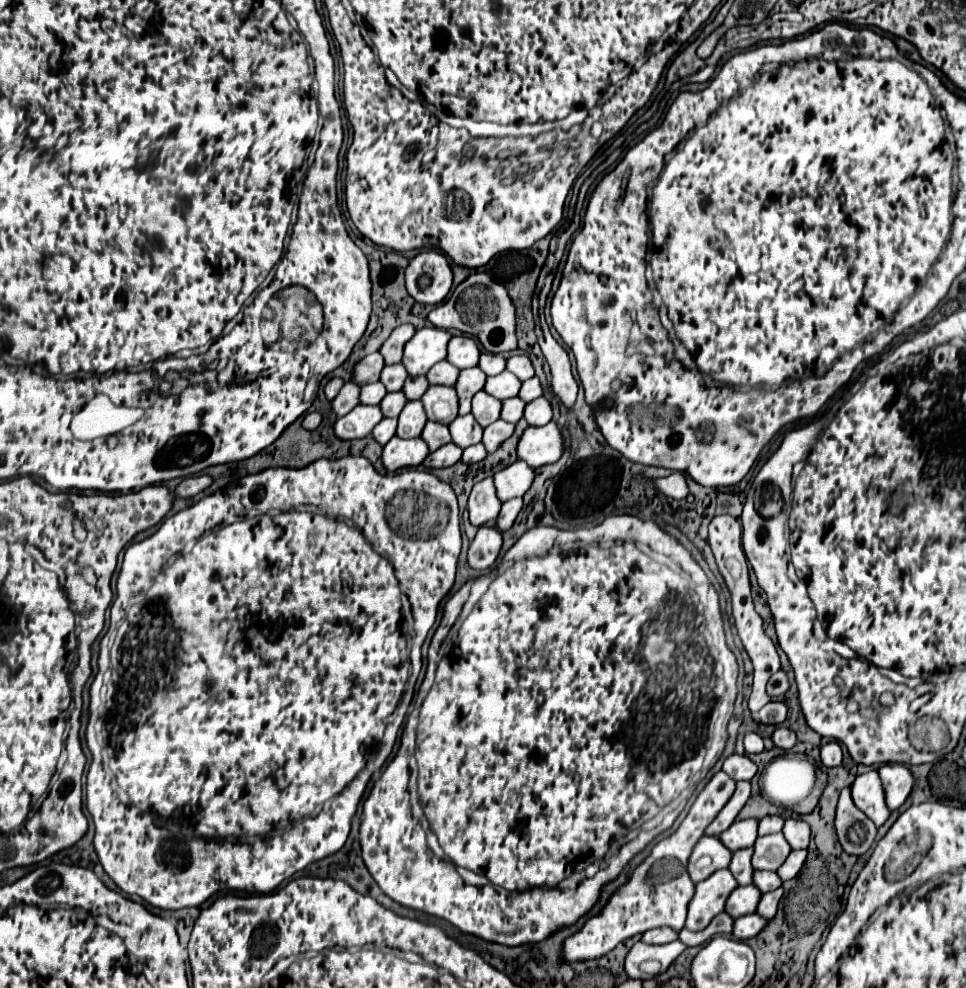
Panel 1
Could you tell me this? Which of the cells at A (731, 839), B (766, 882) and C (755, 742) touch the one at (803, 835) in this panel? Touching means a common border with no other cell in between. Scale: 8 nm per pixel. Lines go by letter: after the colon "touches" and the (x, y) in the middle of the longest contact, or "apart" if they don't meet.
A: apart
B: apart
C: apart

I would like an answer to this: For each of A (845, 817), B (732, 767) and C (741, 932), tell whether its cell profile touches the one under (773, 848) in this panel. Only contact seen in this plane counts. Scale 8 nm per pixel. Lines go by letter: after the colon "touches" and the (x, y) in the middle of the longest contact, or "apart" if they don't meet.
A: apart
B: apart
C: apart

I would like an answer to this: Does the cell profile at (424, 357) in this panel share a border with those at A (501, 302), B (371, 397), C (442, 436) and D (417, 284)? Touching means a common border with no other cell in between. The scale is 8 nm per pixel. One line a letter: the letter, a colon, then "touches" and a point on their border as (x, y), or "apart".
A: touches (440, 328)
B: apart
C: apart
D: apart

